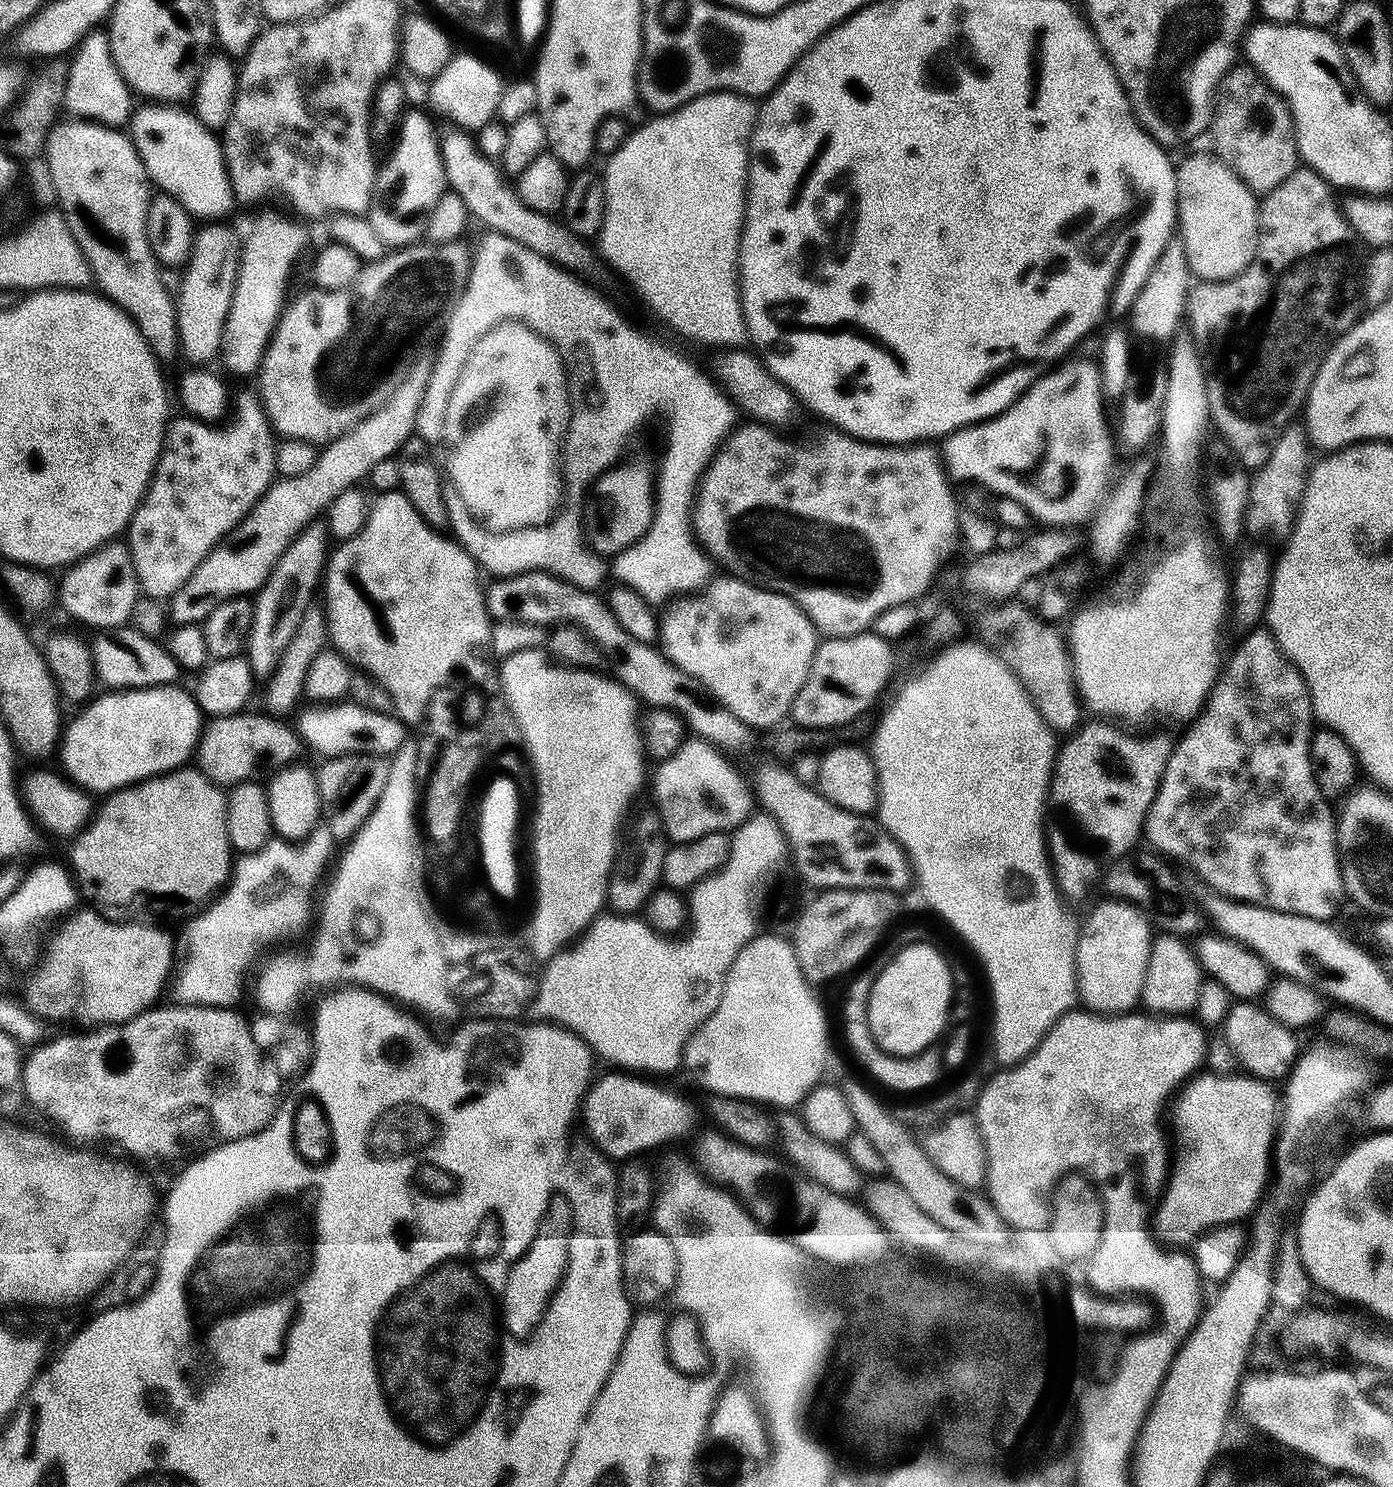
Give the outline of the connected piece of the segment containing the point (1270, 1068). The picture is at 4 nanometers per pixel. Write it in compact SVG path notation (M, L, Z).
M1260 1002L1233 1003L1228 1017L1224 1019L1222 1033L1232 1056L1241 1064L1247 1075L1255 1076L1258 1080L1269 1082L1283 1081L1296 1065L1298 1047L1296 1048L1297 1033L1291 1028L1282 1026L1278 1018L1274 1018Z

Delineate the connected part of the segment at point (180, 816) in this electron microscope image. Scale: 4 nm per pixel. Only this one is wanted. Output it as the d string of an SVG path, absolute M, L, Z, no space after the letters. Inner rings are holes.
M195 766L177 768L175 772L164 772L160 776L151 776L149 780L141 780L126 788L117 788L115 792L107 797L104 805L95 809L94 815L88 825L78 833L71 841L72 849L68 856L72 859L70 863L70 876L74 881L79 895L84 896L89 905L96 911L102 913L108 920L127 921L128 916L136 907L148 908L151 904L157 904L160 908L184 908L187 904L203 905L211 901L223 889L232 874L234 863L234 849L230 842L230 834L226 834L226 802L227 795L222 791L221 785L215 784L212 780L206 779L200 769Z

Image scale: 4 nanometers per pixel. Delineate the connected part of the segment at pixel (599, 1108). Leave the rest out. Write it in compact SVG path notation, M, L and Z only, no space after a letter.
M608 1070L605 1076L597 1075L588 1085L584 1094L584 1102L580 1105L579 1119L582 1121L583 1131L589 1140L613 1162L625 1162L633 1157L646 1154L651 1148L659 1144L668 1144L671 1140L680 1140L683 1136L691 1137L697 1131L696 1123L699 1122L702 1112L684 1096L671 1092L668 1088L659 1088L656 1083L648 1078L641 1078L636 1074L625 1074L620 1070Z

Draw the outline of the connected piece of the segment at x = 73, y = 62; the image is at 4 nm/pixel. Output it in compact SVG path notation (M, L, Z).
M93 30L80 41L68 65L65 109L73 117L94 120L97 124L124 126L134 112L134 93L114 62L107 31Z

